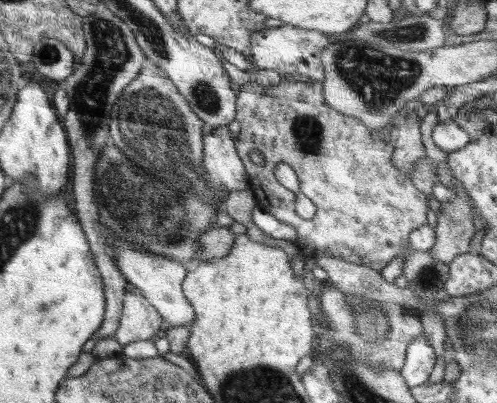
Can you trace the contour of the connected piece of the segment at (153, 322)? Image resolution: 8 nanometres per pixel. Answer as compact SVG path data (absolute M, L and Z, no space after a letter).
M129 283L126 286L119 328L112 334L123 347L126 344L154 338L162 324L160 312Z

